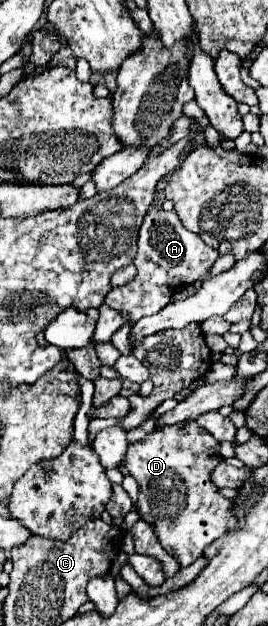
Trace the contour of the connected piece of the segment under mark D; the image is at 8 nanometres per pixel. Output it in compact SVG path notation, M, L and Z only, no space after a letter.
M179 423L177 427L159 427L145 435L143 441L129 445L125 455L125 467L129 475L139 483L139 517L153 523L161 545L169 555L173 555L181 567L191 565L203 555L203 549L219 539L223 533L237 525L237 519L231 513L231 501L217 493L217 487L211 483L209 473L221 463L219 443L203 427L193 423Z

